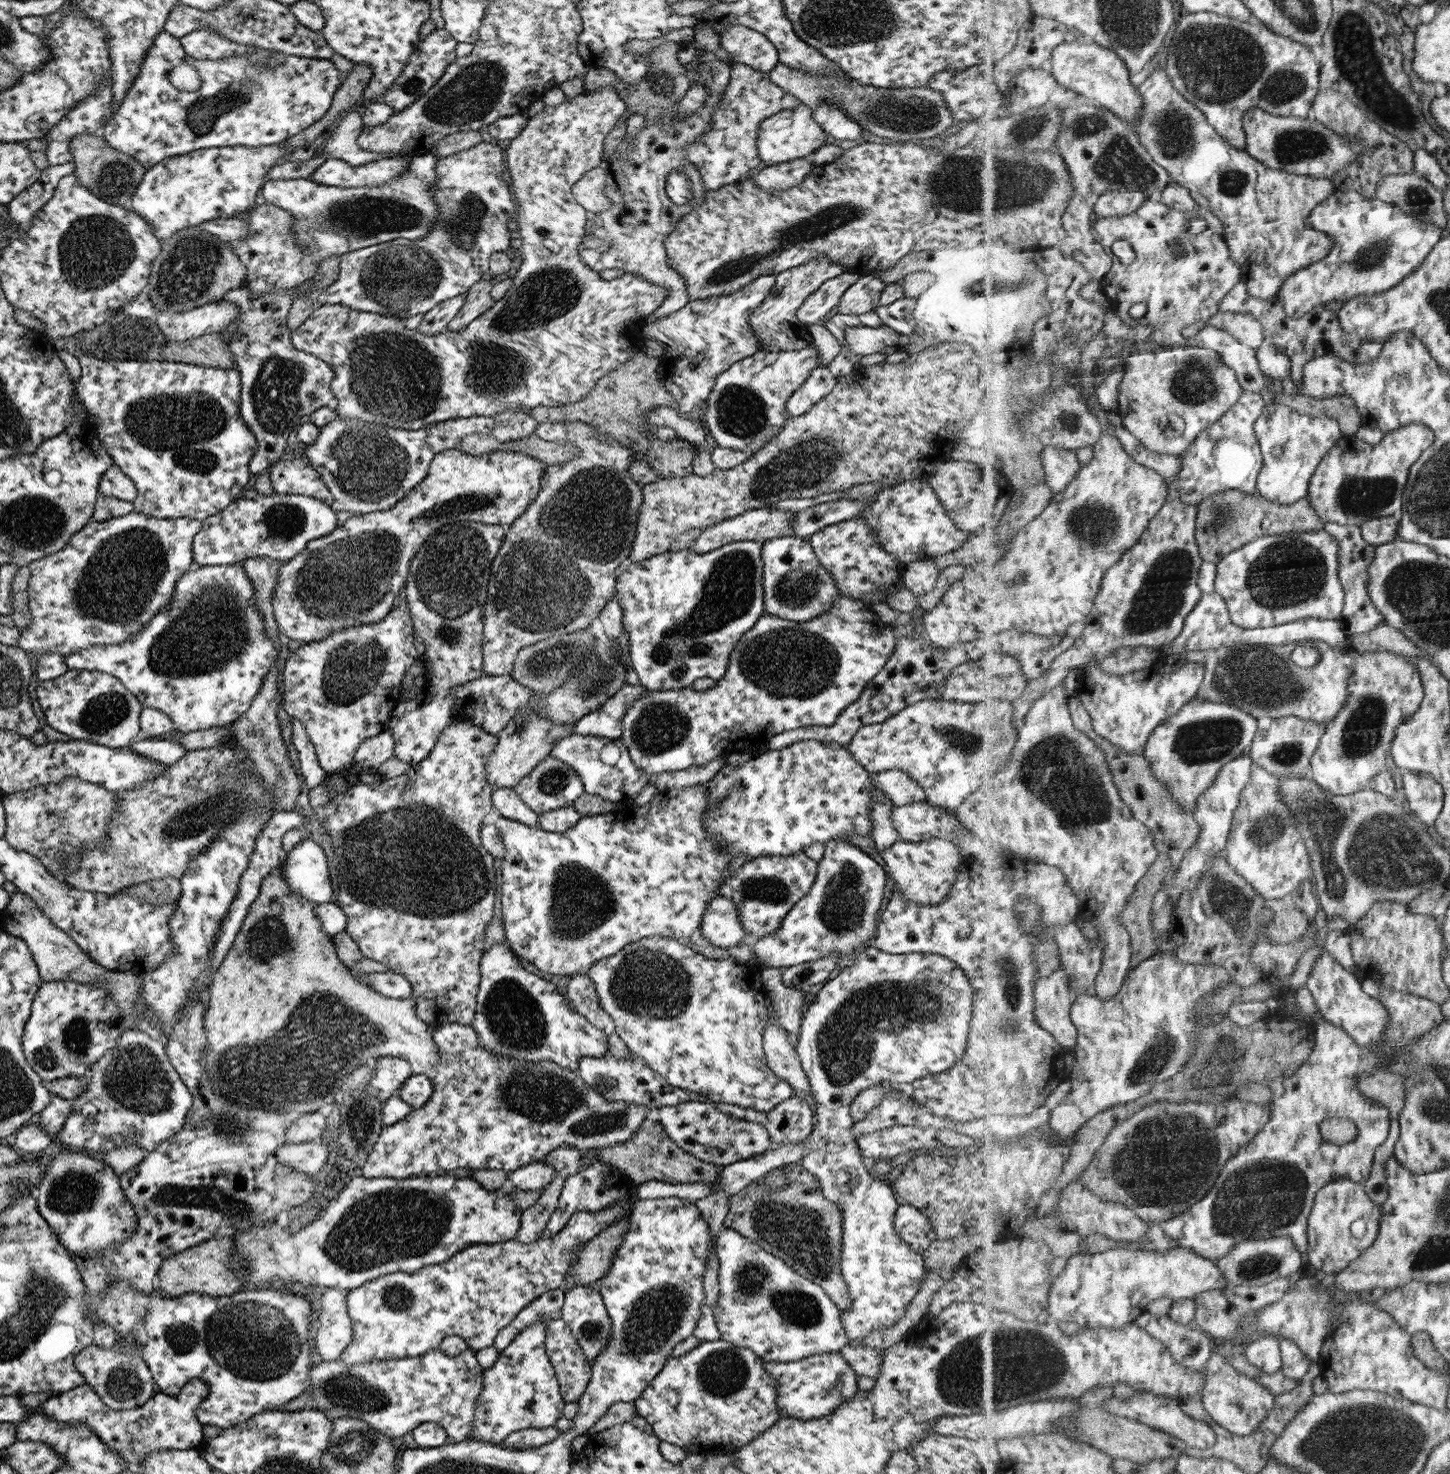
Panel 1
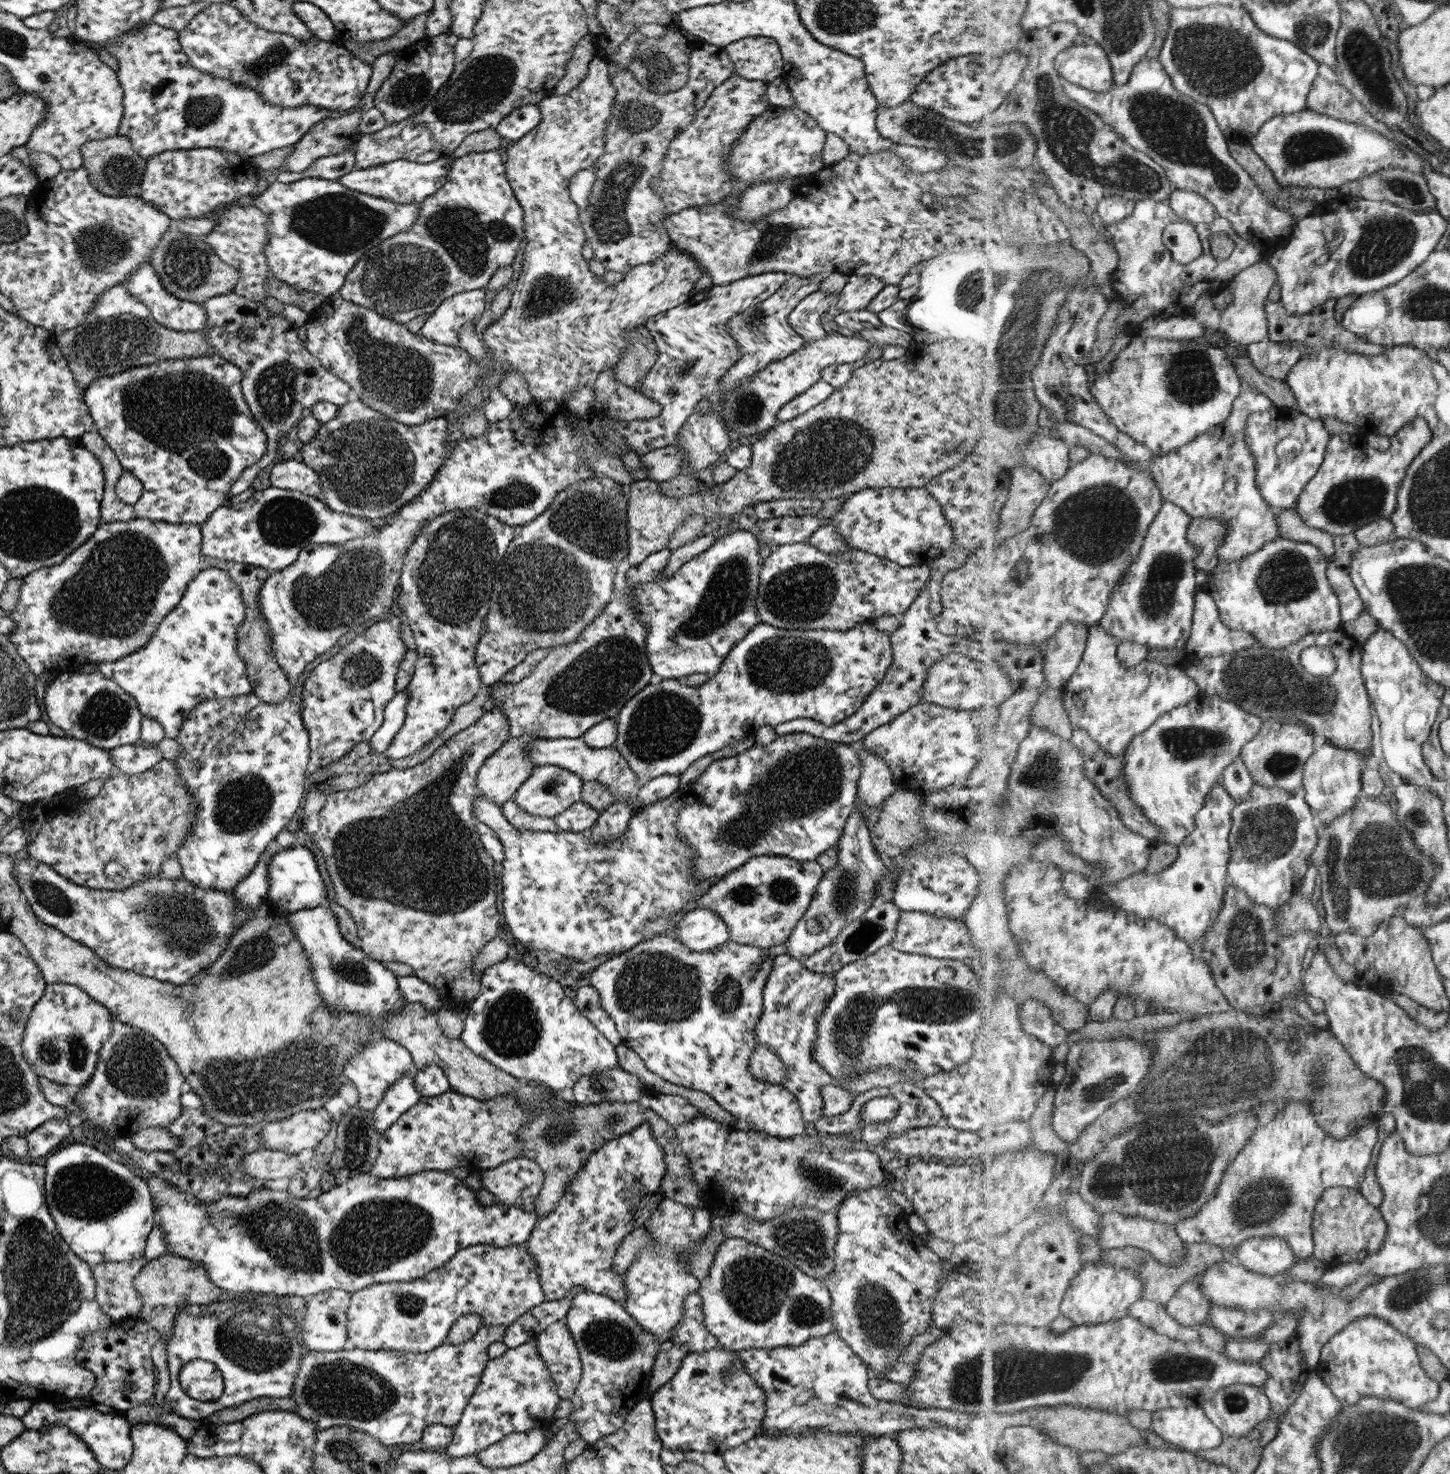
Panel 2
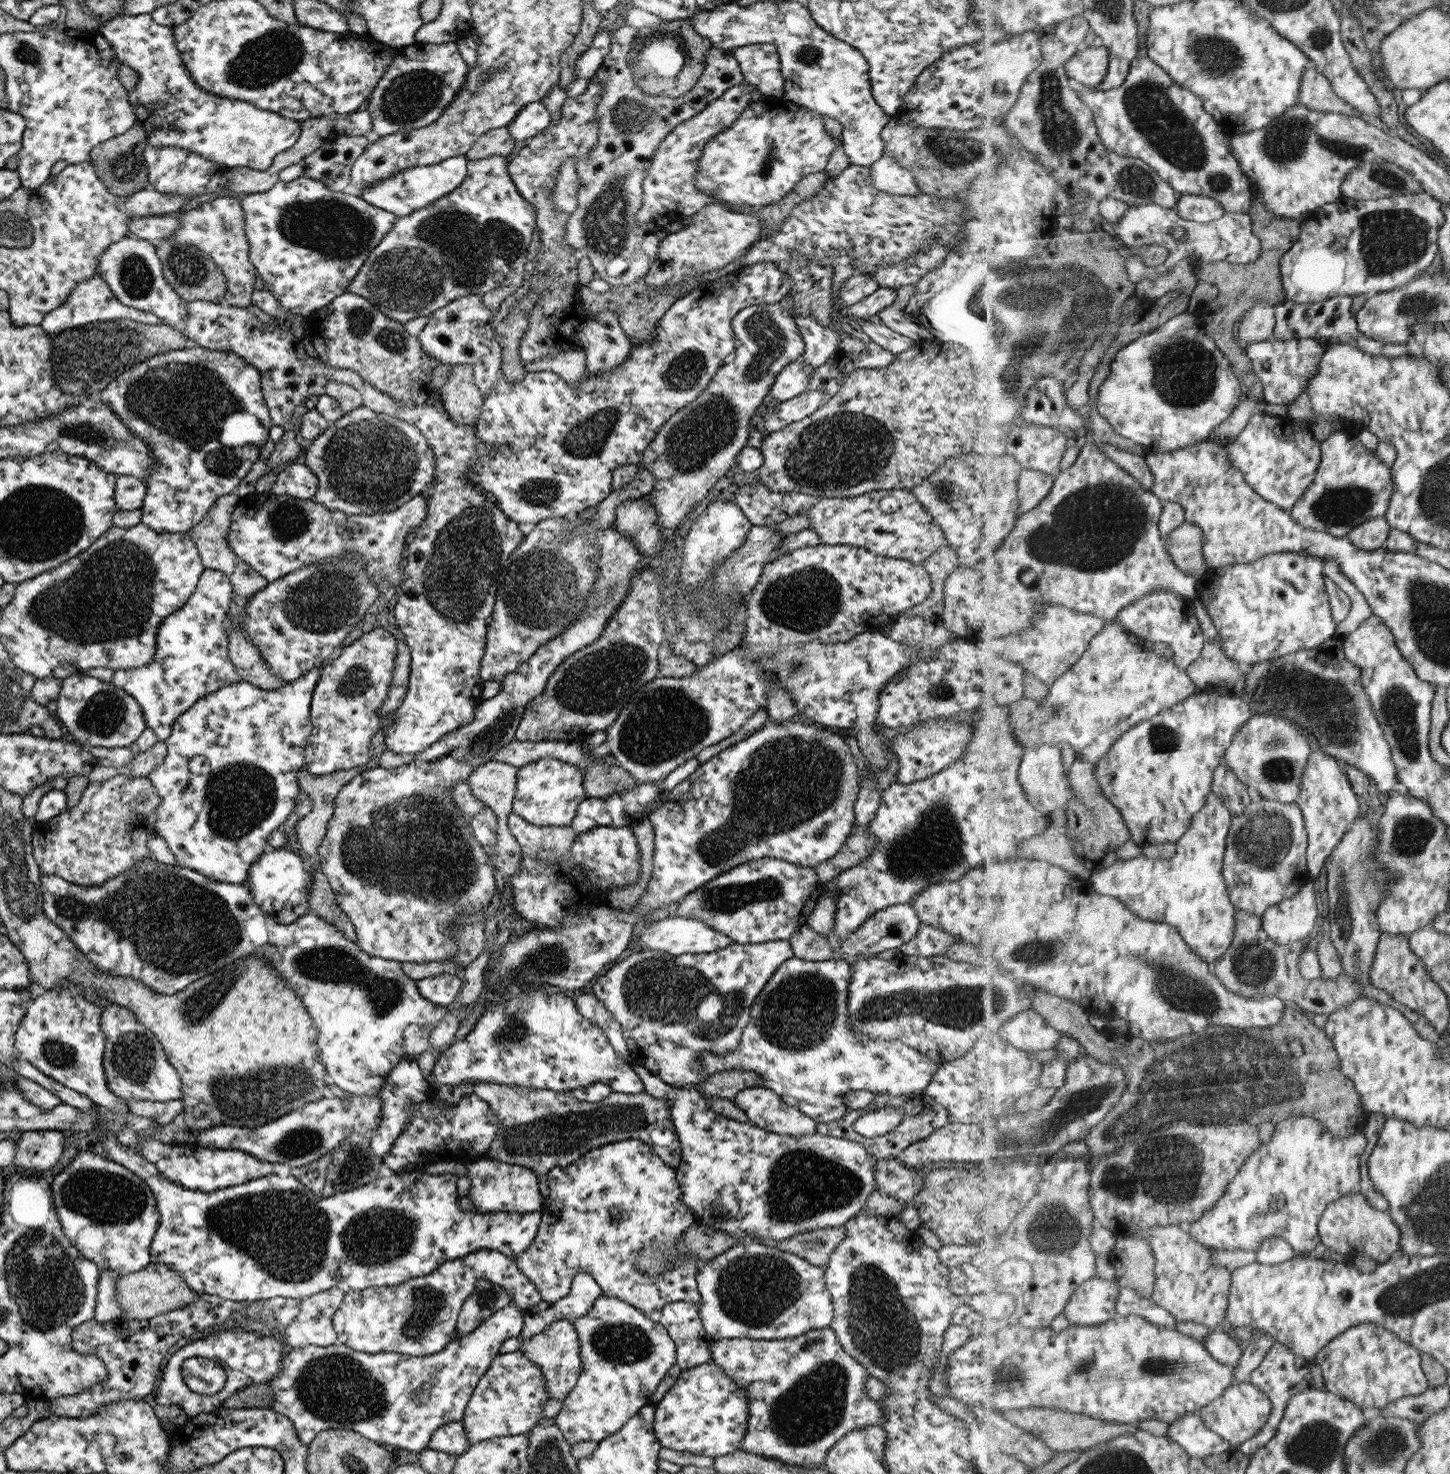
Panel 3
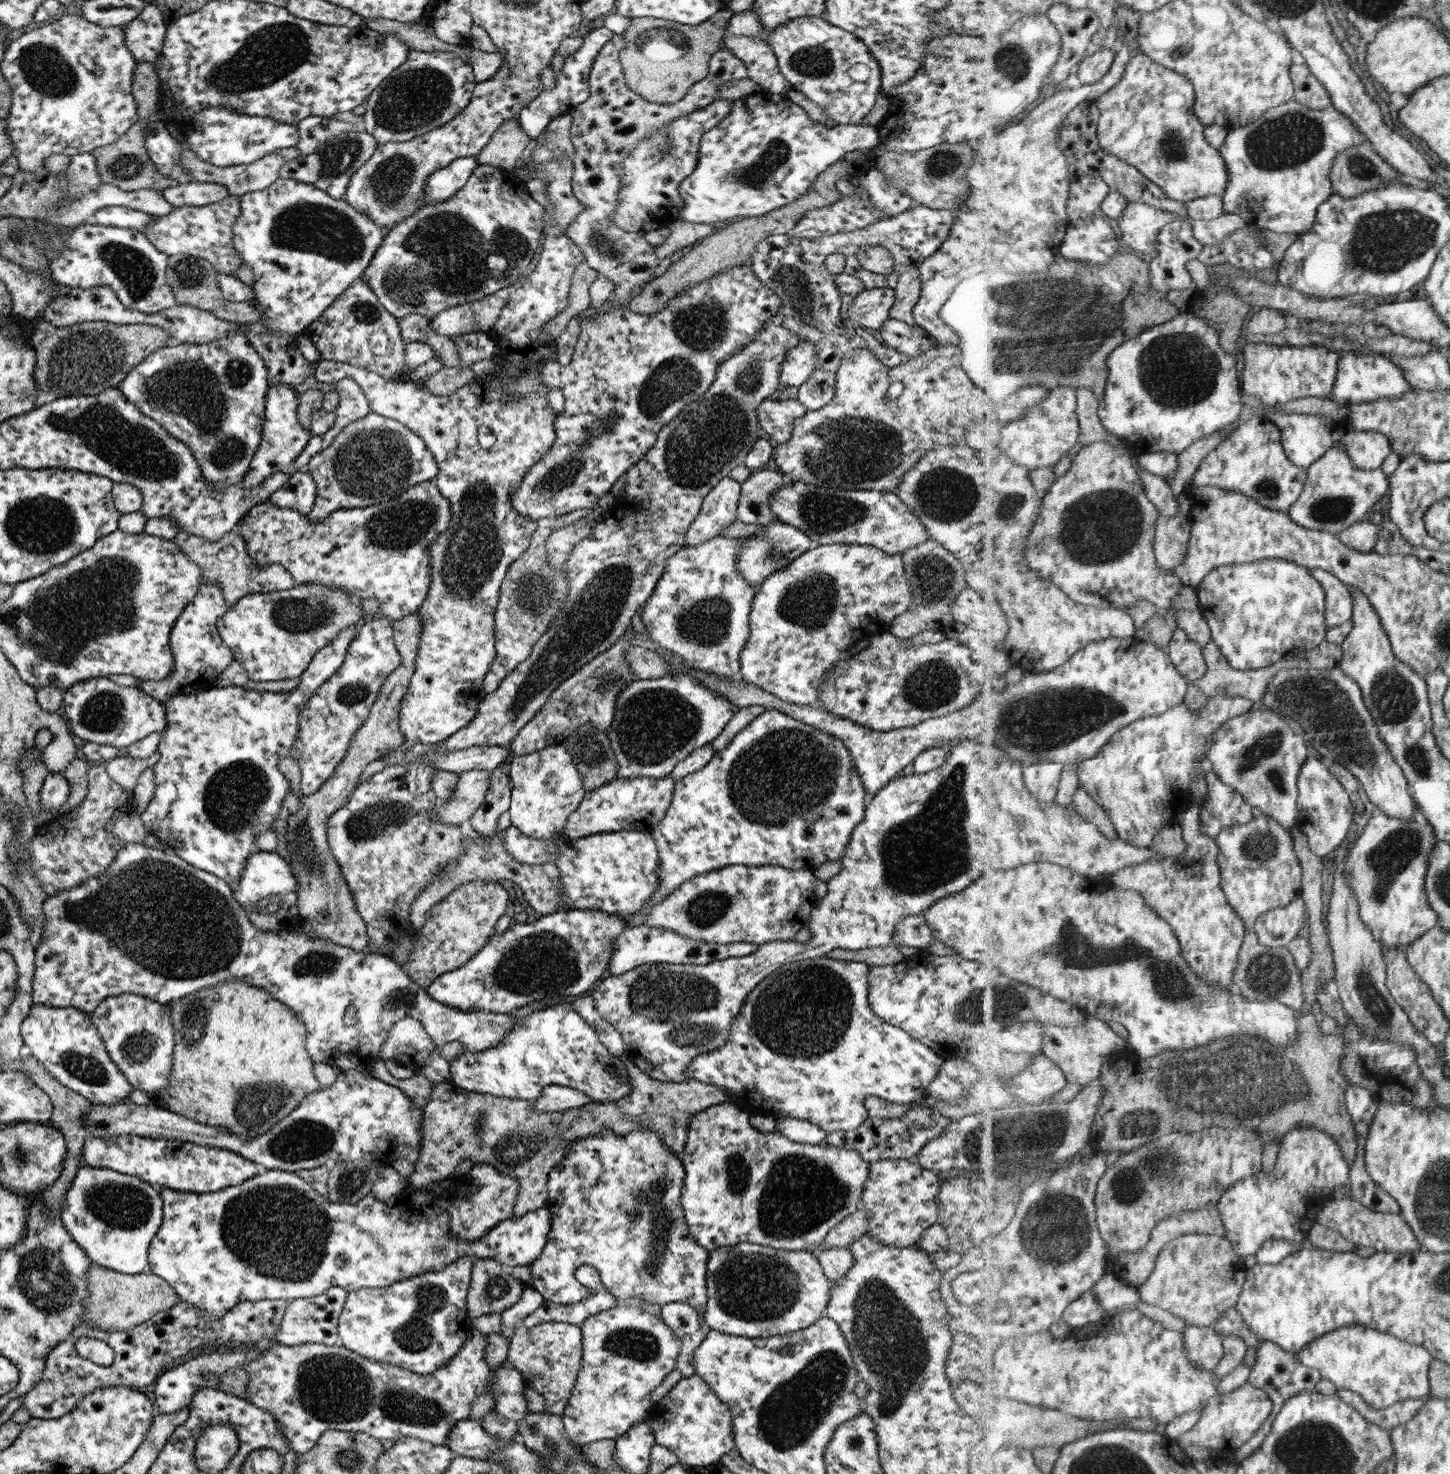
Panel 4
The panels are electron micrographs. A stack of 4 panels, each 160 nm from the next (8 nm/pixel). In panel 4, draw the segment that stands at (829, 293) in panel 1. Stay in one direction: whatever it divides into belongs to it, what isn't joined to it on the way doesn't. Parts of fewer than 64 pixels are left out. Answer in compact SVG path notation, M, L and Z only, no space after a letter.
M799 341L785 355L780 366L780 382L785 386L802 385L814 371L818 348L813 342Z

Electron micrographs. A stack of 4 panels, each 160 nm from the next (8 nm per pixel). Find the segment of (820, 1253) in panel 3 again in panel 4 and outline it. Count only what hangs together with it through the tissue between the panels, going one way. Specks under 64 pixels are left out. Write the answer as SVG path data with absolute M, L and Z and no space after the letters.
M859 1207L855 1212L847 1215L845 1219L832 1226L825 1240L821 1242L821 1247L816 1247L812 1252L816 1254L823 1249L834 1247L849 1247L855 1240L865 1234L867 1229L868 1214L863 1207Z

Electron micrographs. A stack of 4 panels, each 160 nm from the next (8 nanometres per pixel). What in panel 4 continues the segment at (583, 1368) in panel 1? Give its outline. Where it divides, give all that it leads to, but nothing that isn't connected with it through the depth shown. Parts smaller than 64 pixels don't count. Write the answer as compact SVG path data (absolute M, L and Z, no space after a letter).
M549 1321L531 1328L518 1325L510 1331L506 1360L520 1372L525 1386L544 1398L545 1412L560 1416L575 1384L581 1353L580 1327Z

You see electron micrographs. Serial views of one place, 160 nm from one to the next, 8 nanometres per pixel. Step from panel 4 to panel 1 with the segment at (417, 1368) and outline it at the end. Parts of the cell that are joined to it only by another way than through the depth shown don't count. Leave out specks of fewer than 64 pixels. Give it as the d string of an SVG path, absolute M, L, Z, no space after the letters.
M633 1187L622 1201L617 1201L599 1212L575 1212L569 1217L567 1224L563 1225L561 1232L549 1240L541 1238L530 1244L509 1240L491 1245L470 1245L442 1264L421 1267L412 1273L390 1272L376 1276L358 1288L345 1292L346 1313L351 1321L353 1338L352 1343L343 1349L341 1361L349 1366L369 1361L420 1356L429 1350L437 1349L447 1336L460 1336L464 1339L466 1348L475 1351L491 1346L499 1329L507 1326L521 1308L539 1298L541 1294L561 1287L571 1255L577 1253L579 1247L583 1247L601 1230L616 1224L627 1215L632 1208L632 1202L638 1199L636 1189Z

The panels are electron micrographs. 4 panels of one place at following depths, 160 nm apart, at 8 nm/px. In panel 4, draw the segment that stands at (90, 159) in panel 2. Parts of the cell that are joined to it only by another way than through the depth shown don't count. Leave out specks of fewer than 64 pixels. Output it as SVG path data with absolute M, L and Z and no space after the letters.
M149 116L143 122L135 122L111 144L95 148L90 152L93 155L96 174L100 178L101 183L112 184L125 192L141 189L162 191L163 189L177 185L176 181L163 176L147 156L142 127L153 118L154 116Z

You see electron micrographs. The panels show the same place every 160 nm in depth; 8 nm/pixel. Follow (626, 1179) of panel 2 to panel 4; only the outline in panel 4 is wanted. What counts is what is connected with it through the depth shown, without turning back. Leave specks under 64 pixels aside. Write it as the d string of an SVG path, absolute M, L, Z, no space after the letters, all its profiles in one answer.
M608 1128L600 1130L598 1134L588 1134L581 1138L576 1138L572 1142L568 1142L568 1147L564 1150L566 1153L549 1172L546 1178L547 1198L543 1206L550 1212L551 1216L551 1230L549 1230L547 1242L541 1250L541 1254L527 1264L529 1269L529 1276L531 1282L529 1287L535 1293L539 1293L543 1297L544 1302L553 1302L557 1304L571 1304L589 1298L591 1291L579 1284L579 1281L573 1277L573 1272L581 1265L591 1265L596 1268L601 1286L617 1300L617 1302L628 1302L635 1299L635 1301L643 1302L645 1304L664 1304L671 1302L683 1302L692 1306L698 1314L698 1317L703 1322L703 1313L706 1305L706 1287L705 1287L705 1269L707 1263L707 1256L709 1252L705 1248L699 1247L699 1244L694 1243L693 1238L689 1234L689 1226L685 1223L683 1211L680 1205L680 1190L683 1184L683 1167L679 1157L675 1156L670 1148L667 1148L660 1141L660 1136L650 1130L650 1128L642 1128L642 1130L634 1130L629 1134L612 1134Z

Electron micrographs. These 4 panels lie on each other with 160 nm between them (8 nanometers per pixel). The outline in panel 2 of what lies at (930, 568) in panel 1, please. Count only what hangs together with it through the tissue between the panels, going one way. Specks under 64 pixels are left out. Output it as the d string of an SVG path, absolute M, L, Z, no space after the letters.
M923 587L914 601L907 607L905 612L899 616L899 626L890 633L890 647L892 650L892 661L881 682L866 696L853 714L840 720L837 724L825 726L820 722L809 718L794 718L778 724L774 728L776 736L791 734L792 732L804 732L823 741L846 743L857 745L857 743L868 732L875 730L882 724L887 724L898 714L905 712L910 706L920 702L922 695L922 684L927 671L938 660L948 654L964 654L973 660L997 660L1003 652L999 641L971 642L969 639L955 636L946 637L937 632L934 615L928 611L928 592Z

